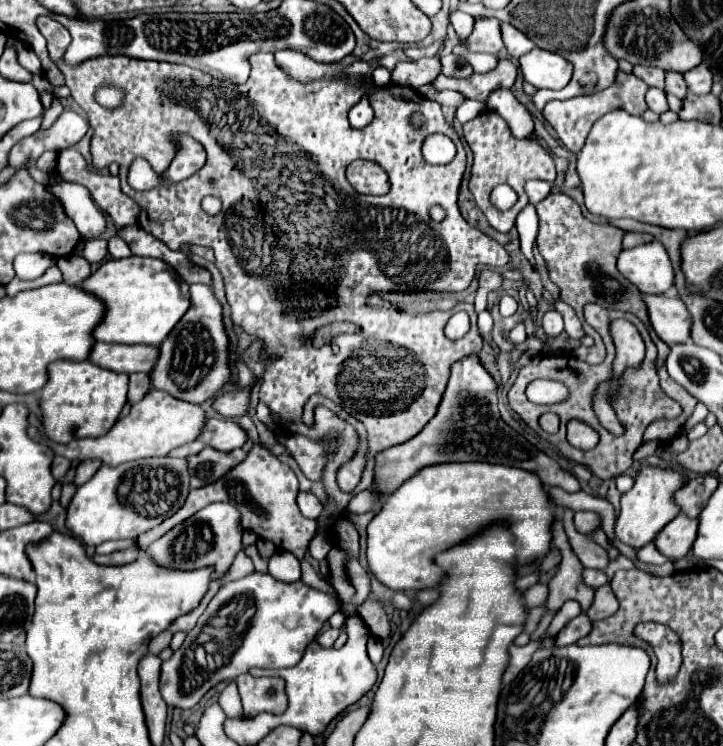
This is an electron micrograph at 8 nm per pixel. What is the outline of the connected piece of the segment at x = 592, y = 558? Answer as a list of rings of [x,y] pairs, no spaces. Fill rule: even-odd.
[[[564,507],[562,511],[562,521],[564,521],[564,531],[570,539],[570,545],[572,545],[572,551],[576,553],[576,557],[580,559],[580,563],[584,567],[590,567],[590,569],[604,569],[608,565],[608,553],[604,547],[600,547],[598,543],[594,543],[588,535],[582,535],[576,531],[574,527],[574,511]]]

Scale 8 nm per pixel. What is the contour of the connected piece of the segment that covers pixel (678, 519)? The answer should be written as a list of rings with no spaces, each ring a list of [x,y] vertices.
[[[676,515],[654,539],[656,549],[670,561],[678,561],[688,555],[696,539],[698,519],[688,519],[686,515]]]

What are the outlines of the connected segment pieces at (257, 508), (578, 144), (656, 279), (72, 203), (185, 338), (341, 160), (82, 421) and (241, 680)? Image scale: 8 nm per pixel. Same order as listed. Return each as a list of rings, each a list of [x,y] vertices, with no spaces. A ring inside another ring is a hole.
[[[254,443],[252,449],[248,451],[246,459],[236,469],[228,471],[228,475],[224,475],[224,479],[218,479],[216,483],[204,485],[200,489],[192,489],[188,499],[186,499],[186,503],[184,503],[184,507],[176,515],[172,515],[170,519],[166,519],[164,523],[154,527],[152,531],[140,535],[136,539],[136,543],[138,543],[140,549],[146,549],[152,541],[160,539],[166,531],[170,531],[174,525],[186,521],[188,517],[192,517],[196,511],[204,509],[210,503],[226,501],[226,503],[232,503],[240,511],[242,527],[246,531],[252,531],[262,539],[274,541],[278,547],[282,547],[284,551],[290,551],[300,561],[300,565],[302,565],[302,581],[306,585],[336,595],[334,589],[324,579],[320,579],[316,575],[314,567],[304,559],[304,553],[308,551],[308,543],[310,543],[310,539],[314,537],[314,531],[316,531],[316,521],[314,519],[304,519],[300,515],[298,505],[296,505],[296,493],[298,492],[299,482],[292,469],[284,463],[280,463],[274,455],[270,455],[268,449],[264,449],[258,443]]]
[[[618,69],[616,83],[612,83],[612,87],[598,91],[596,95],[580,95],[580,97],[572,97],[566,101],[548,101],[546,107],[542,109],[542,117],[552,125],[558,139],[564,143],[564,147],[572,153],[578,153],[586,141],[586,135],[588,135],[592,123],[596,119],[600,119],[602,115],[616,111],[616,109],[626,109],[632,115],[640,115],[642,111],[646,111],[648,109],[646,101],[644,101],[646,89],[648,89],[648,85],[644,81],[636,79],[632,73],[624,73],[622,69]]]
[[[642,243],[632,249],[622,249],[618,271],[638,287],[640,293],[666,293],[674,281],[674,269],[662,243]]]
[[[70,182],[46,186],[60,199],[66,215],[76,223],[76,229],[84,241],[94,239],[106,231],[106,217],[92,203],[86,187]]]
[[[202,283],[190,285],[190,301],[192,301],[190,309],[162,343],[158,363],[154,365],[150,377],[154,389],[166,391],[172,397],[188,403],[202,403],[214,397],[222,389],[222,385],[228,383],[230,379],[230,371],[226,365],[228,337],[222,325],[222,307],[208,285]]]
[[[272,53],[252,55],[250,65],[252,73],[242,85],[214,77],[200,69],[192,69],[188,65],[144,61],[124,55],[106,55],[98,59],[88,59],[76,67],[62,65],[60,69],[64,71],[72,99],[84,109],[88,123],[94,129],[90,141],[92,167],[102,169],[110,163],[120,165],[122,191],[140,205],[138,225],[152,233],[156,239],[164,241],[170,249],[178,249],[182,243],[214,249],[215,265],[224,279],[226,299],[234,325],[242,327],[248,335],[258,337],[264,345],[262,353],[268,355],[264,373],[260,377],[262,383],[258,399],[280,417],[278,429],[290,435],[322,437],[326,441],[324,447],[334,447],[340,463],[344,463],[350,459],[358,443],[356,431],[326,407],[316,407],[314,427],[308,429],[302,423],[302,407],[312,395],[324,393],[324,397],[336,401],[344,411],[364,423],[368,431],[366,467],[362,473],[362,481],[352,493],[342,493],[338,489],[338,461],[334,457],[326,461],[322,483],[328,499],[324,501],[324,509],[318,521],[320,527],[328,529],[336,521],[336,517],[342,515],[342,509],[346,507],[350,497],[370,487],[374,455],[382,449],[412,439],[434,417],[446,389],[450,365],[482,349],[482,337],[476,325],[476,311],[470,305],[456,305],[452,311],[436,311],[436,321],[422,321],[420,315],[404,313],[394,307],[374,309],[368,305],[368,295],[372,295],[374,291],[414,291],[416,279],[418,289],[462,291],[474,279],[478,265],[504,267],[510,257],[498,241],[472,227],[460,213],[458,193],[466,171],[466,151],[458,133],[450,125],[446,125],[440,103],[420,97],[418,91],[414,101],[414,89],[388,85],[370,95],[370,105],[374,109],[372,123],[362,129],[354,129],[348,121],[348,111],[362,97],[362,91],[356,89],[356,85],[362,82],[374,84],[371,74],[348,74],[340,81],[318,81],[302,85],[284,75],[284,71],[276,65]],[[104,85],[116,85],[118,89],[126,91],[126,99],[120,107],[106,109],[94,99],[96,91]],[[414,113],[420,113],[424,117],[424,123],[418,127],[410,123]],[[170,133],[188,133],[196,141],[200,141],[208,153],[206,167],[196,171],[186,181],[161,183],[148,192],[134,191],[128,185],[128,169],[132,161],[136,157],[142,157],[152,165],[154,171],[164,171],[176,153],[172,143],[168,143]],[[430,133],[444,133],[454,141],[458,153],[452,163],[434,167],[422,159],[420,145],[422,139]],[[296,143],[304,143],[304,151],[300,151]],[[354,159],[372,159],[382,165],[390,175],[390,193],[384,197],[368,195],[368,199],[360,199],[362,195],[354,191],[344,175],[346,167]],[[206,195],[218,195],[224,203],[224,209],[214,217],[206,215],[200,207],[200,201]],[[430,205],[442,205],[446,209],[446,219],[442,223],[434,223],[428,217]],[[456,311],[468,311],[472,319],[472,329],[468,331],[468,337],[462,337],[460,341],[448,341],[442,329],[448,317]],[[334,321],[350,321],[360,325],[368,339],[368,355],[344,357],[334,355],[332,351],[314,349],[308,341],[312,333],[318,327]]]
[[[54,361],[48,365],[46,385],[38,391],[42,435],[54,443],[106,435],[126,403],[128,375],[102,369],[90,361]]]
[[[244,673],[236,679],[242,705],[244,705],[244,717],[256,717],[258,713],[284,713],[288,707],[286,691],[284,691],[284,679],[280,677],[262,677],[254,679],[252,675]],[[268,689],[276,689],[276,695],[268,695]]]

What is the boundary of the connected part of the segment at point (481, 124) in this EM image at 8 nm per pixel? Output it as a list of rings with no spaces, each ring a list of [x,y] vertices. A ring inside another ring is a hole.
[[[482,111],[476,119],[468,121],[464,125],[464,139],[470,145],[472,153],[474,153],[474,165],[472,165],[472,177],[470,177],[470,191],[474,195],[476,205],[482,209],[482,213],[486,215],[488,223],[506,233],[514,227],[516,215],[526,207],[526,191],[524,185],[528,179],[544,179],[544,181],[554,181],[556,179],[556,169],[554,169],[554,161],[552,157],[544,151],[544,147],[538,141],[528,141],[528,139],[514,139],[506,121],[496,115],[494,111]],[[500,183],[508,183],[516,193],[518,193],[518,203],[506,211],[500,213],[492,207],[490,203],[490,191],[500,185]]]

